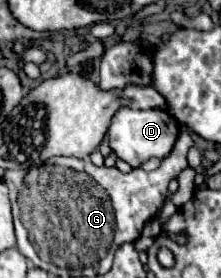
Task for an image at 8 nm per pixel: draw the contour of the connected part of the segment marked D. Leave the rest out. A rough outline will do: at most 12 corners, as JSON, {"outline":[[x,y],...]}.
{"outline":[[119,109],[109,145],[139,167],[165,159],[179,123],[163,109]]}

